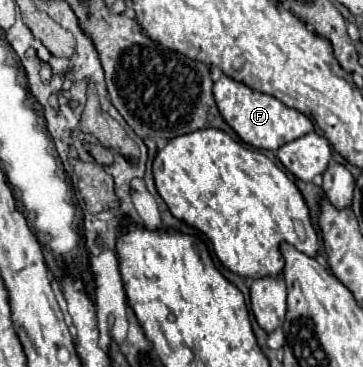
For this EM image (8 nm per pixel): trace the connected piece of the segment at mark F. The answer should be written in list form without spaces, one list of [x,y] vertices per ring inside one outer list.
[[[224,74],[218,82],[214,82],[214,98],[216,98],[222,118],[238,134],[238,138],[260,150],[278,150],[286,142],[300,138],[300,134],[308,134],[314,130],[310,118],[304,116],[302,112],[288,108],[282,102],[278,102],[276,98],[256,92],[256,90],[248,88],[246,84],[236,82]]]

